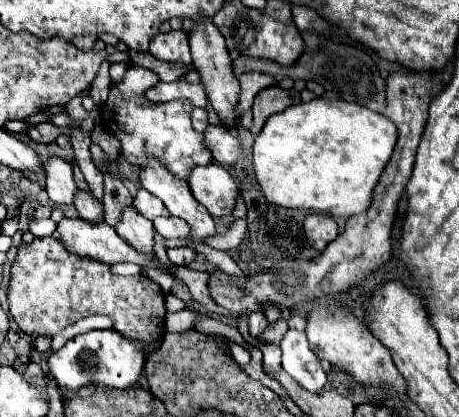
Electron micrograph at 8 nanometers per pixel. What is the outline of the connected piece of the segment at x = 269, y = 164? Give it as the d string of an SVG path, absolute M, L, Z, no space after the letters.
M317 97L307 103L291 105L287 111L281 111L279 115L271 115L271 119L267 119L253 145L253 167L267 201L279 207L313 209L351 217L359 211L365 211L367 203L371 201L375 183L379 181L379 175L383 173L383 167L387 165L395 143L397 127L387 117L357 103Z

